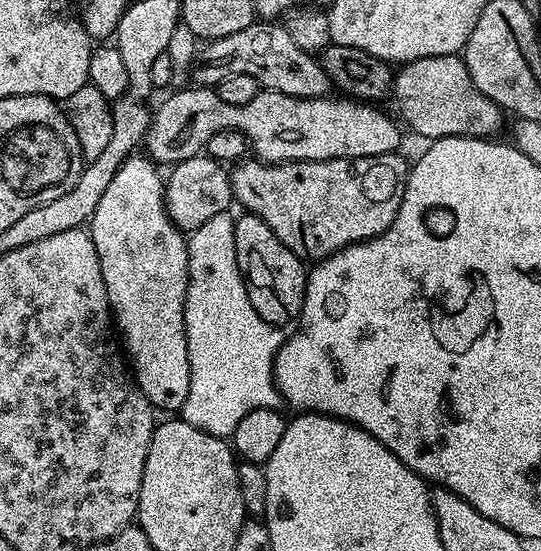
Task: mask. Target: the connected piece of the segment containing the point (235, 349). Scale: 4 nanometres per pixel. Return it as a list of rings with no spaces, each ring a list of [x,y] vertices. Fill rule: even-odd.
[[[226,212],[211,217],[205,224],[188,235],[189,283],[185,297],[185,331],[187,332],[187,360],[191,368],[191,384],[187,398],[179,411],[181,421],[213,434],[216,438],[228,439],[235,432],[243,416],[256,409],[280,407],[283,399],[273,385],[273,358],[279,352],[283,334],[251,304],[243,276],[239,272],[235,252],[235,218]]]

